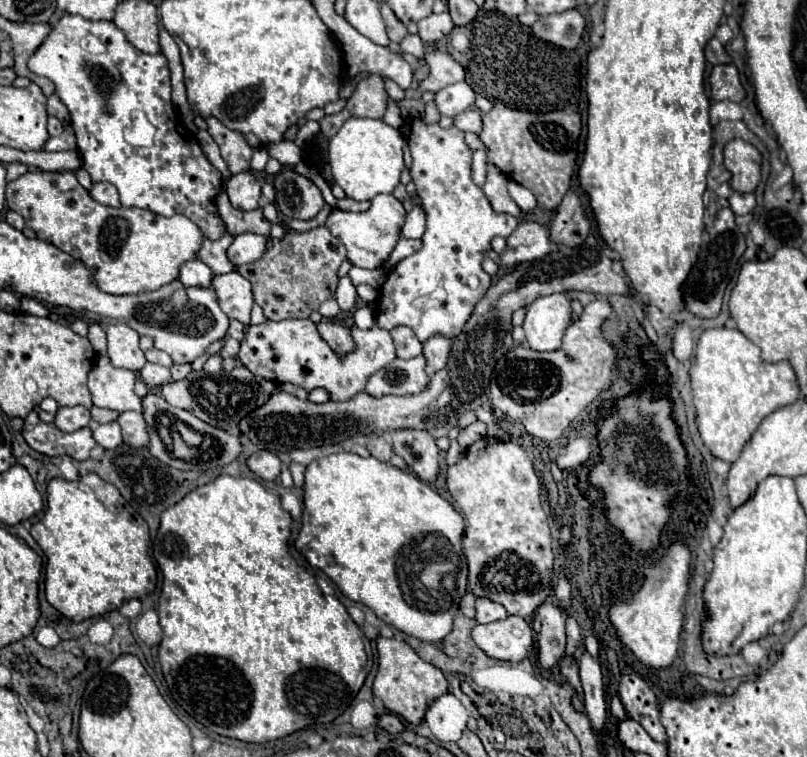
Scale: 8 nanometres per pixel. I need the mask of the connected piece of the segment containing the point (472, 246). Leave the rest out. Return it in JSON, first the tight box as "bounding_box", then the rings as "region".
{"bounding_box":[376,120,518,342],"region":[[[404,120],[400,126],[410,152],[412,152],[412,180],[416,184],[416,192],[422,200],[422,208],[426,214],[426,232],[424,232],[424,246],[422,250],[414,252],[412,256],[400,260],[394,268],[388,270],[386,280],[378,294],[378,318],[376,324],[384,330],[394,326],[408,326],[414,330],[420,342],[432,336],[454,338],[462,332],[462,326],[470,318],[474,306],[482,300],[486,290],[492,284],[492,278],[482,270],[482,252],[490,248],[490,240],[497,236],[507,238],[516,230],[518,218],[510,214],[496,214],[482,194],[480,186],[476,186],[470,178],[470,164],[472,164],[472,150],[464,142],[464,132],[458,128],[440,128],[438,124],[424,124],[422,120]]]}

